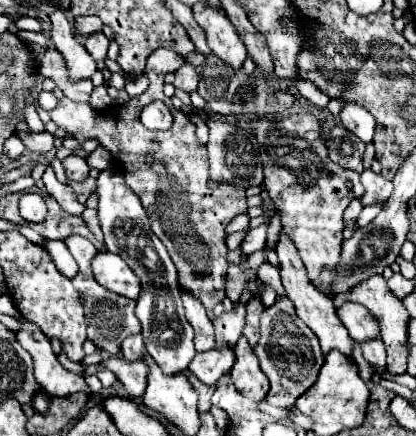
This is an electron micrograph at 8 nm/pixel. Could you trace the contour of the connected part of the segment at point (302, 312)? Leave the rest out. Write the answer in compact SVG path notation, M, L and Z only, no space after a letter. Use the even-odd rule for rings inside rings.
M280 232L280 242L276 246L276 254L280 258L280 274L282 274L282 284L286 288L286 294L294 302L298 318L302 322L306 322L306 326L318 336L320 346L322 346L322 352L328 354L330 350L338 350L344 356L348 356L348 360L354 362L354 356L352 356L354 342L352 342L348 330L344 330L344 324L340 322L336 310L334 310L332 298L328 298L326 294L318 292L316 288L312 288L312 284L308 282L308 276L306 276L306 268L304 268L300 256L298 256L298 250L296 250L296 246L292 246L292 242L288 240L288 236L284 232Z

